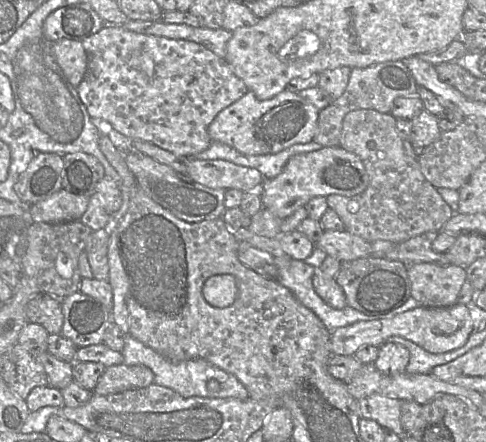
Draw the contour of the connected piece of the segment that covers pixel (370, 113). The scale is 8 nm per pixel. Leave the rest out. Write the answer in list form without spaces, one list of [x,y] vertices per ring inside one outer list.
[[[358,109],[347,113],[343,119],[339,147],[358,156],[369,177],[367,188],[355,196],[329,195],[328,208],[337,213],[345,230],[360,236],[368,242],[387,240],[400,243],[425,232],[440,232],[444,224],[454,214],[434,187],[421,172],[418,159],[408,156],[403,148],[403,140],[396,128],[396,118],[391,113],[380,113],[373,109]]]

